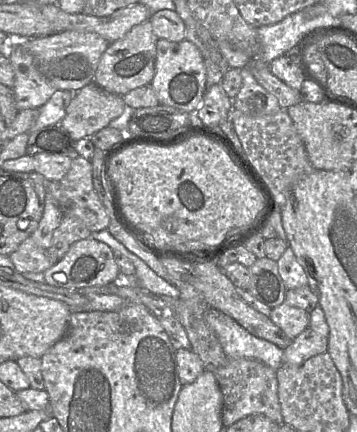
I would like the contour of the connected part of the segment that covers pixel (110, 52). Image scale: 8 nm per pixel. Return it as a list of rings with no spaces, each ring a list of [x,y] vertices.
[[[149,20],[134,26],[123,38],[109,44],[100,58],[93,82],[102,89],[120,96],[151,84],[155,75],[157,41]]]

